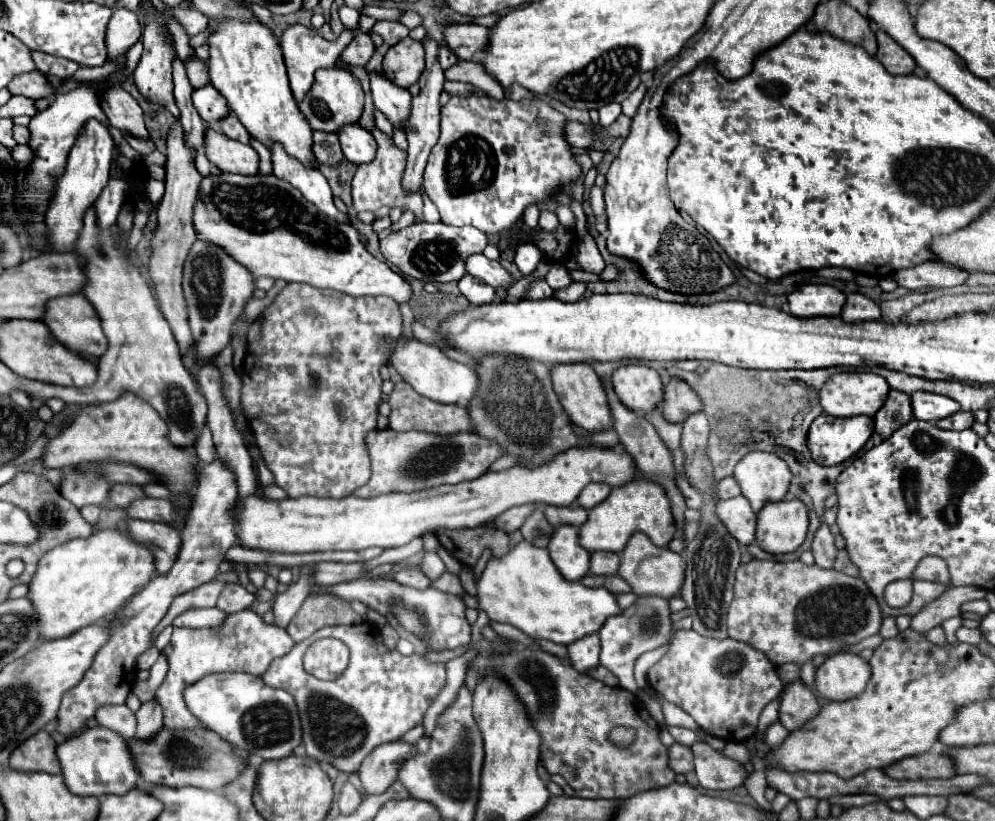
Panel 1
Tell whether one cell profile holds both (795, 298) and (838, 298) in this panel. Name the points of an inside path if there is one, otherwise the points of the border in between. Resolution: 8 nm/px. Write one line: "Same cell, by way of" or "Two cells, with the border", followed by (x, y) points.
Same cell, by way of (826, 294)

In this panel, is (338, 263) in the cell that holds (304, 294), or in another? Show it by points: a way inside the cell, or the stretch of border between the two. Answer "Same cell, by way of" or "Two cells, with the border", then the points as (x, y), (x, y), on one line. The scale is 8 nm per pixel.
Two cells, with the border (288, 282), (307, 283), (318, 289), (331, 289), (351, 295), (352, 297), (386, 296), (399, 304)

